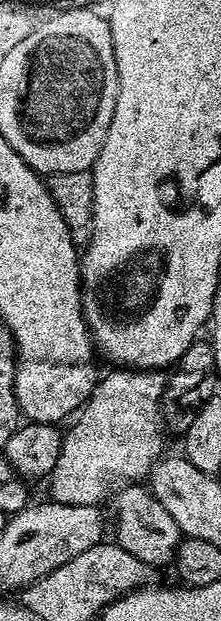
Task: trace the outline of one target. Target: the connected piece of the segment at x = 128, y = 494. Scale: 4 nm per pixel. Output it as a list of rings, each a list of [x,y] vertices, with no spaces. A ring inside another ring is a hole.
[[[139,482],[120,487],[114,496],[110,501],[111,508],[115,511],[114,543],[119,544],[121,550],[129,550],[133,558],[141,558],[141,562],[150,564],[156,570],[162,570],[166,564],[167,567],[174,565],[175,554],[181,543],[181,533],[169,510],[165,510],[165,506],[157,502],[155,495]]]

